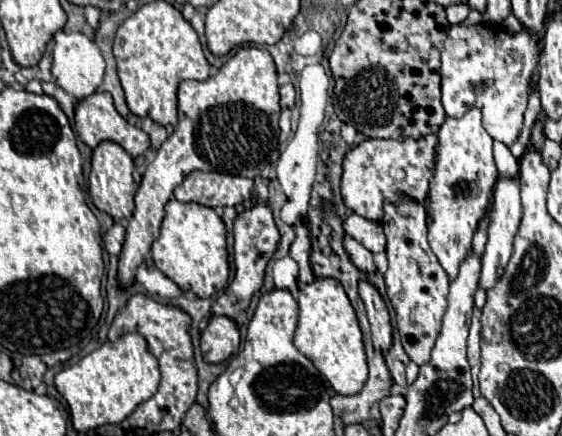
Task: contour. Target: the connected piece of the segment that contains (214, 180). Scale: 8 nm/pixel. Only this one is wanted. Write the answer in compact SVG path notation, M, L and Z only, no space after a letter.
M193 171L175 191L175 199L189 203L201 203L207 207L227 207L239 205L249 199L253 189L253 179L225 173L203 173Z

